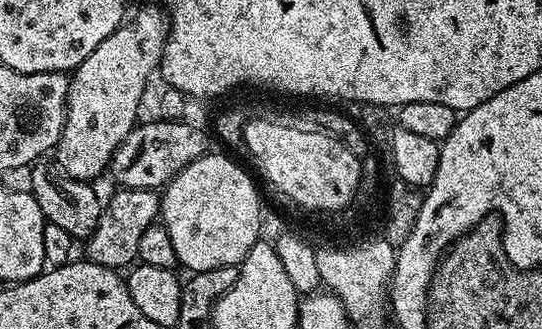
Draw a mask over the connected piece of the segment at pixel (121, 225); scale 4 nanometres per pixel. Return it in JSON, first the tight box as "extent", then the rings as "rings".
{"extent":[85,188,160,270],"rings":[[[122,188],[118,190],[118,193],[111,200],[107,199],[105,201],[102,213],[100,214],[100,222],[96,222],[96,230],[92,230],[92,234],[85,241],[85,255],[93,264],[99,264],[105,268],[122,270],[127,266],[133,265],[138,260],[140,234],[144,234],[144,230],[148,230],[148,226],[155,223],[159,219],[159,216],[160,196],[157,191],[148,188]]]}

